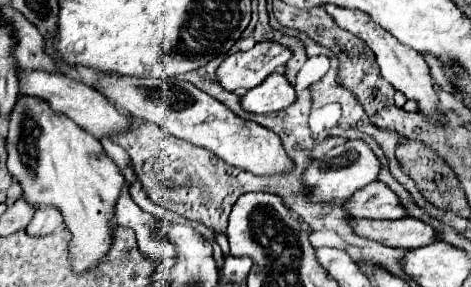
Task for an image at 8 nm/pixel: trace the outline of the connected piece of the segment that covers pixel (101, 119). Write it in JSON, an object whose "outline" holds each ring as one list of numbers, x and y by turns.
{"outline":[[18,70,18,80,20,80,22,96,32,96,32,98,44,100,52,110,66,114,80,128,84,128,86,132,90,132,96,138,112,136,118,130,126,130,126,126,130,124,130,118,120,114,116,110,116,106,104,94,100,94,98,90,94,90,86,84,74,82,62,74,52,74,52,72,44,72,44,70]]}

